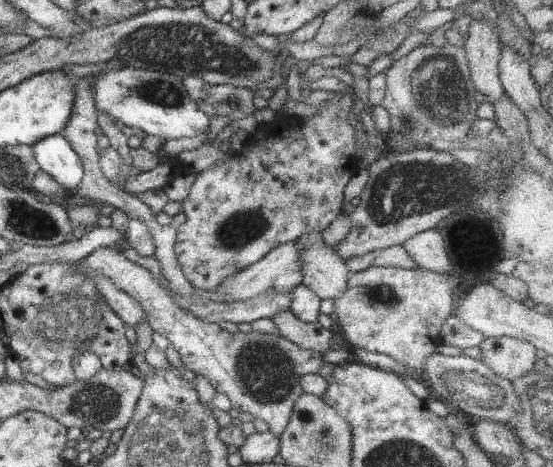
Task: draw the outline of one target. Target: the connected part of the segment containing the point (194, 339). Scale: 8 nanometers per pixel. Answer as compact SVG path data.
M111 248L94 249L78 263L110 279L115 287L135 299L143 308L152 331L168 339L189 371L207 379L215 392L226 395L233 410L265 421L268 432L273 435L279 436L284 430L295 401L303 393L299 385L300 377L318 373L325 364L321 352L297 347L281 335L255 331L229 333L219 328L216 322L206 322L185 312L171 302L147 269L131 264L122 253L116 253Z

